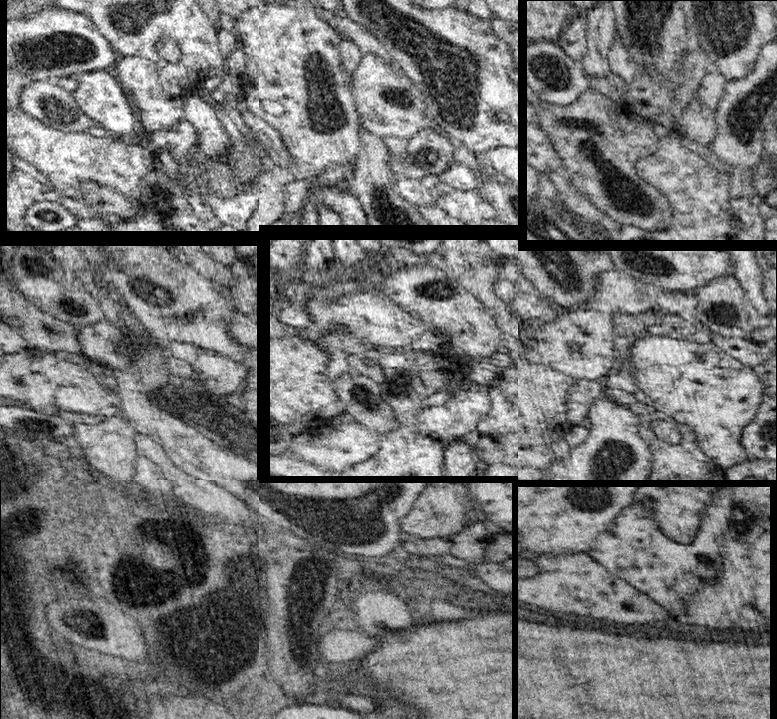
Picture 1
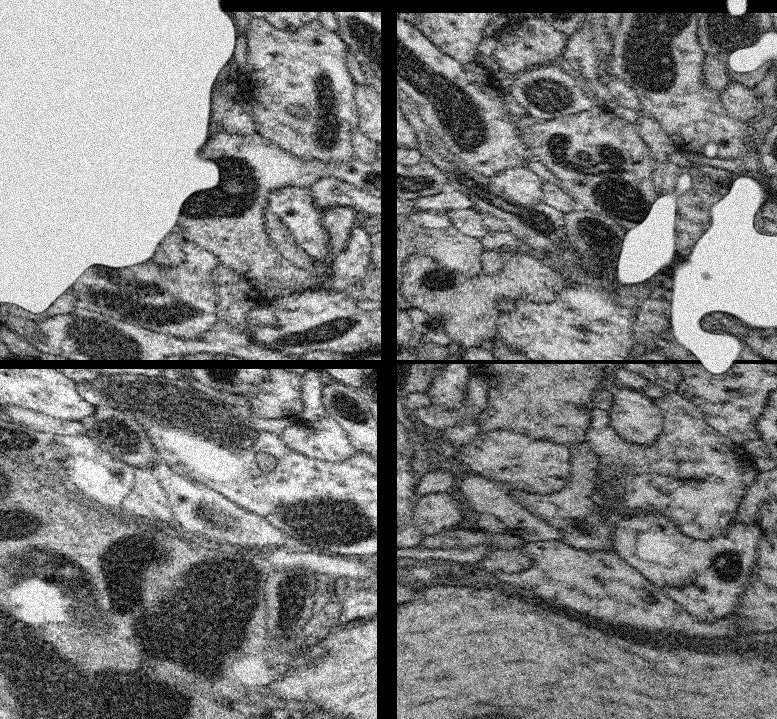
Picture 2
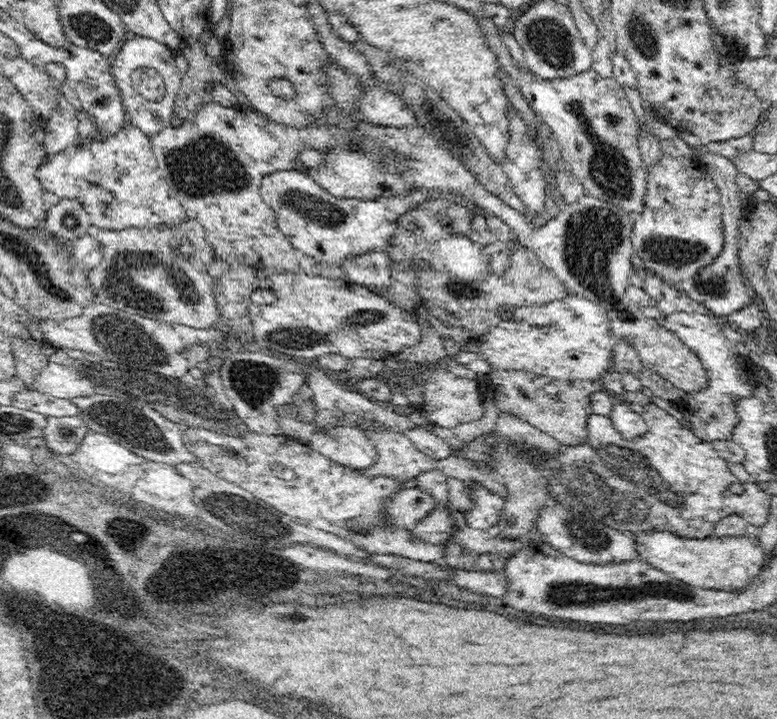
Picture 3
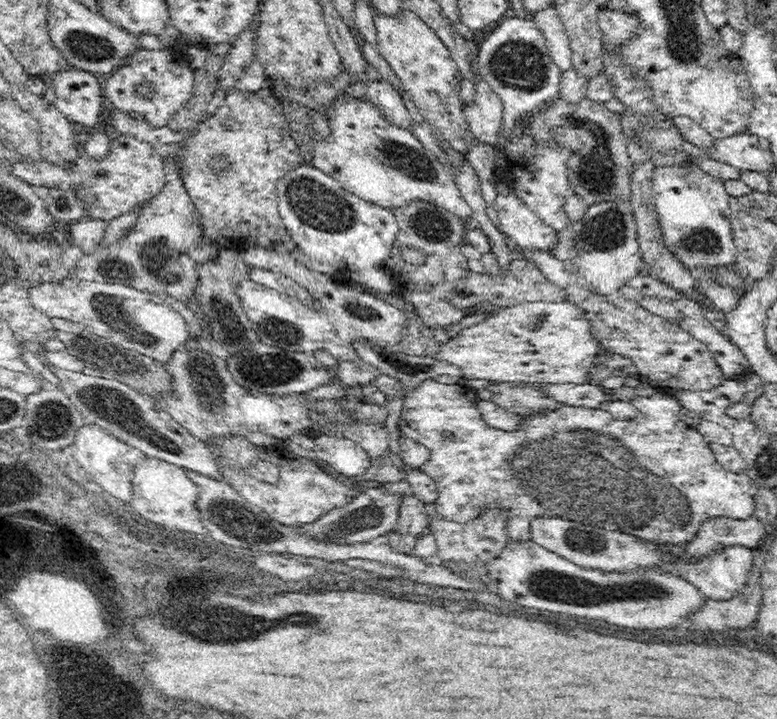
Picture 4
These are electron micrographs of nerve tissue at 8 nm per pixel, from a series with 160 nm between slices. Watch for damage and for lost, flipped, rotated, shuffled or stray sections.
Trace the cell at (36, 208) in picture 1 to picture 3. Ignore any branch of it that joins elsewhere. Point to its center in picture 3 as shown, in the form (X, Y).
(69, 219)

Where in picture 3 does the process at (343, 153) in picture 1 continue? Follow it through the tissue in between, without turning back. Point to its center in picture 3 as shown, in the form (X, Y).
(270, 37)

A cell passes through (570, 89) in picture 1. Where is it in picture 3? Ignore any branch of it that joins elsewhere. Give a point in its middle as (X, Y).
(550, 37)

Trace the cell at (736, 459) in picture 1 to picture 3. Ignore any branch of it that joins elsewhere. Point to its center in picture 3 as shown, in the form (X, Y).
(711, 416)

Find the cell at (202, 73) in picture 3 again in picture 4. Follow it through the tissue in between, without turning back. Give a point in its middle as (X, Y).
(202, 100)

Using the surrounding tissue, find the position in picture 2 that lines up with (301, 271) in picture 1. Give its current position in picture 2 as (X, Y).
(281, 286)

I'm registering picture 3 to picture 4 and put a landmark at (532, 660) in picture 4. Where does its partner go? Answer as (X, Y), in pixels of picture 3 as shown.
(536, 669)

